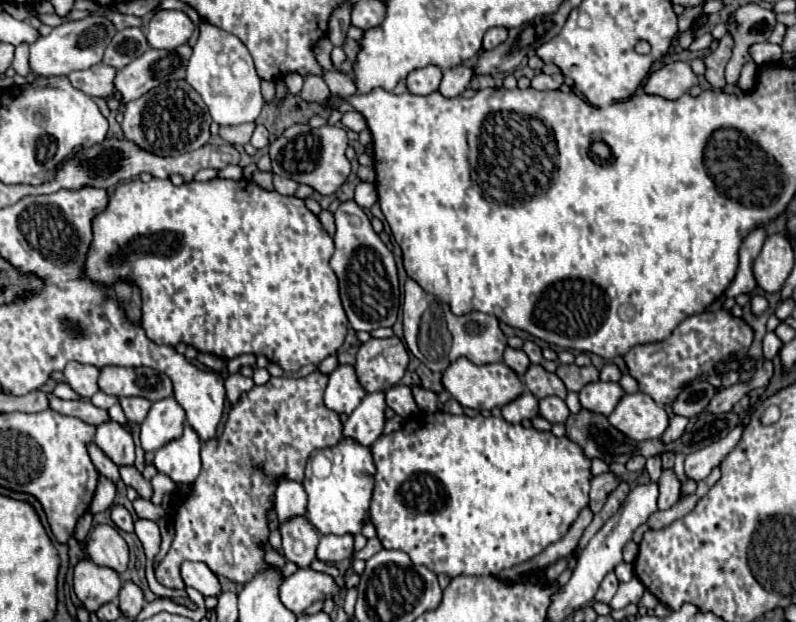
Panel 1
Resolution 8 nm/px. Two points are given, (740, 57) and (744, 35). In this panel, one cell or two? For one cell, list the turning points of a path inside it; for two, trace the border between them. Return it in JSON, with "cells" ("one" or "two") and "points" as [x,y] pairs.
{"cells":"one","points":[[741,47]]}

